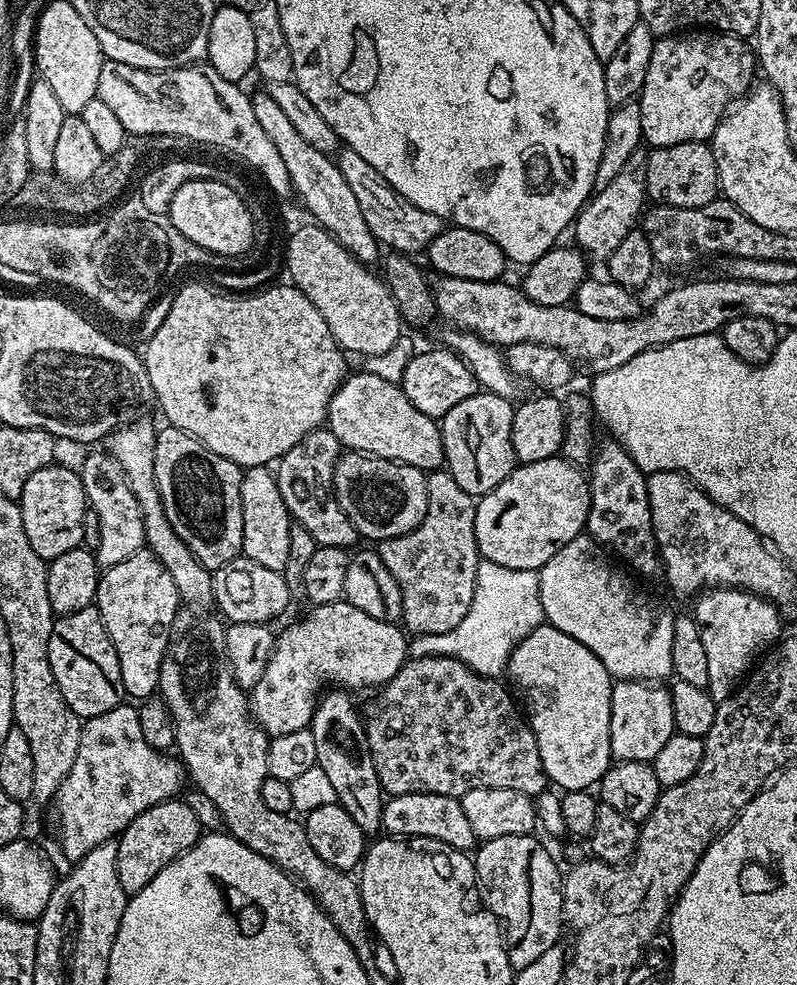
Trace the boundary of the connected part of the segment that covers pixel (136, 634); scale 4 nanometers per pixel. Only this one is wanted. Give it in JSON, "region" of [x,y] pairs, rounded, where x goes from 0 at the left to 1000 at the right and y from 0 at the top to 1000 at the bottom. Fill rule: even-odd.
{"region":[[[177,558],[163,562],[163,566],[129,578],[118,616],[128,623],[128,631],[138,644],[138,652],[143,652],[143,660],[153,676],[153,696],[157,704],[162,708],[167,707],[164,710],[171,713],[187,710],[201,697],[201,681],[211,653],[216,650],[218,627],[228,616],[223,595],[218,595],[213,579],[203,575],[203,571],[192,560]]]}

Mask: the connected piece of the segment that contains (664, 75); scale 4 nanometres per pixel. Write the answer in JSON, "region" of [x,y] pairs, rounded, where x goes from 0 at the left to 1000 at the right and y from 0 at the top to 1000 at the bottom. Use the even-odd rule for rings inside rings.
{"region":[[[863,30],[857,35],[824,40],[816,59],[816,71],[811,71],[811,83],[801,98],[806,112],[807,145],[818,150],[829,150],[846,148],[851,144],[892,143],[901,124],[916,107],[945,88],[944,72],[950,72],[950,69],[951,61],[940,42],[918,37],[915,32]]]}

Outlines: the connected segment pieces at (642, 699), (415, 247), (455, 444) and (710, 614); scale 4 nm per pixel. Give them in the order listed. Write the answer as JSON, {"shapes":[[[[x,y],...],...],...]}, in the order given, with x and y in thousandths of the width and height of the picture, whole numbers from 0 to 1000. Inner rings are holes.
{"shapes":[[[[775,690],[769,693],[765,709],[765,761],[769,773],[816,774],[823,769],[826,761],[831,761],[831,757],[841,753],[843,744],[847,742],[843,705],[837,697],[811,690]]],[[[428,149],[420,164],[427,170],[429,181],[434,181],[434,186],[439,188],[444,201],[449,201],[449,209],[454,212],[454,221],[459,221],[459,229],[464,229],[464,238],[469,238],[481,251],[483,248],[483,253],[508,258],[531,257],[540,246],[545,246],[545,242],[557,235],[558,224],[552,223],[550,217],[540,217],[540,213],[524,213],[524,209],[509,205],[509,201],[501,199],[479,181],[479,177],[474,177],[474,173],[469,173],[459,160],[444,156],[444,152]]],[[[600,396],[585,404],[585,408],[575,408],[575,412],[551,427],[560,478],[580,497],[585,497],[585,502],[595,506],[609,504],[650,473],[642,448],[644,417],[642,406]]],[[[890,597],[872,606],[871,624],[876,631],[876,640],[881,644],[881,652],[886,659],[891,688],[888,704],[900,713],[916,709],[926,695],[945,681],[946,675],[980,649],[980,618],[966,609],[949,605],[944,601],[934,601],[930,597]]]]}

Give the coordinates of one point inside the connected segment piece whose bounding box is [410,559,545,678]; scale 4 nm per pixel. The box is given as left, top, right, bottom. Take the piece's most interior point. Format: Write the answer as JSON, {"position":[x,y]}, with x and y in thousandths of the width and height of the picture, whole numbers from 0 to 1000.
{"position":[636,614]}

